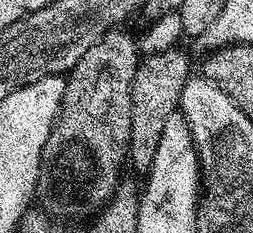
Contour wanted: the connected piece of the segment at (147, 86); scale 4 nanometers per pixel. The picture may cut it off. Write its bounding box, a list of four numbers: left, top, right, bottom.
[127,46,191,171]

